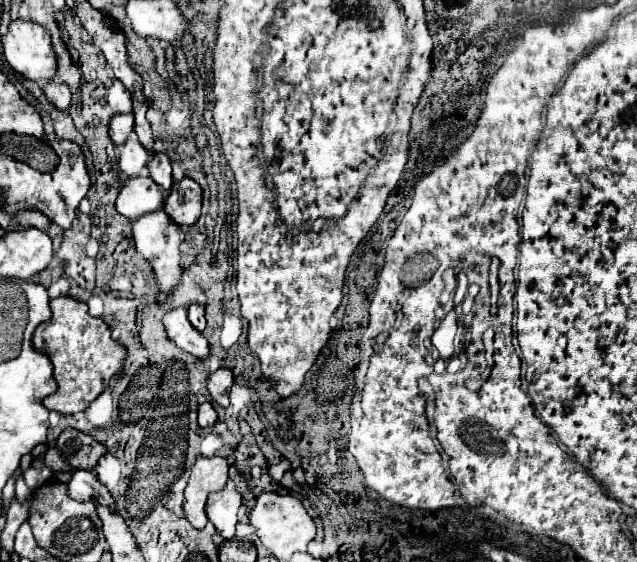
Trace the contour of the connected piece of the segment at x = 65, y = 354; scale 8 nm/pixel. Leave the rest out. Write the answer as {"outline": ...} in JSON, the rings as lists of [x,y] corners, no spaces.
{"outline":[[[55,297],[51,299],[51,311],[51,321],[39,325],[33,333],[33,345],[37,351],[49,355],[53,363],[53,377],[59,383],[59,389],[49,395],[43,405],[49,411],[73,415],[77,411],[85,411],[111,385],[111,379],[121,377],[127,349],[111,337],[103,319],[89,315],[87,303],[71,297]]]}

